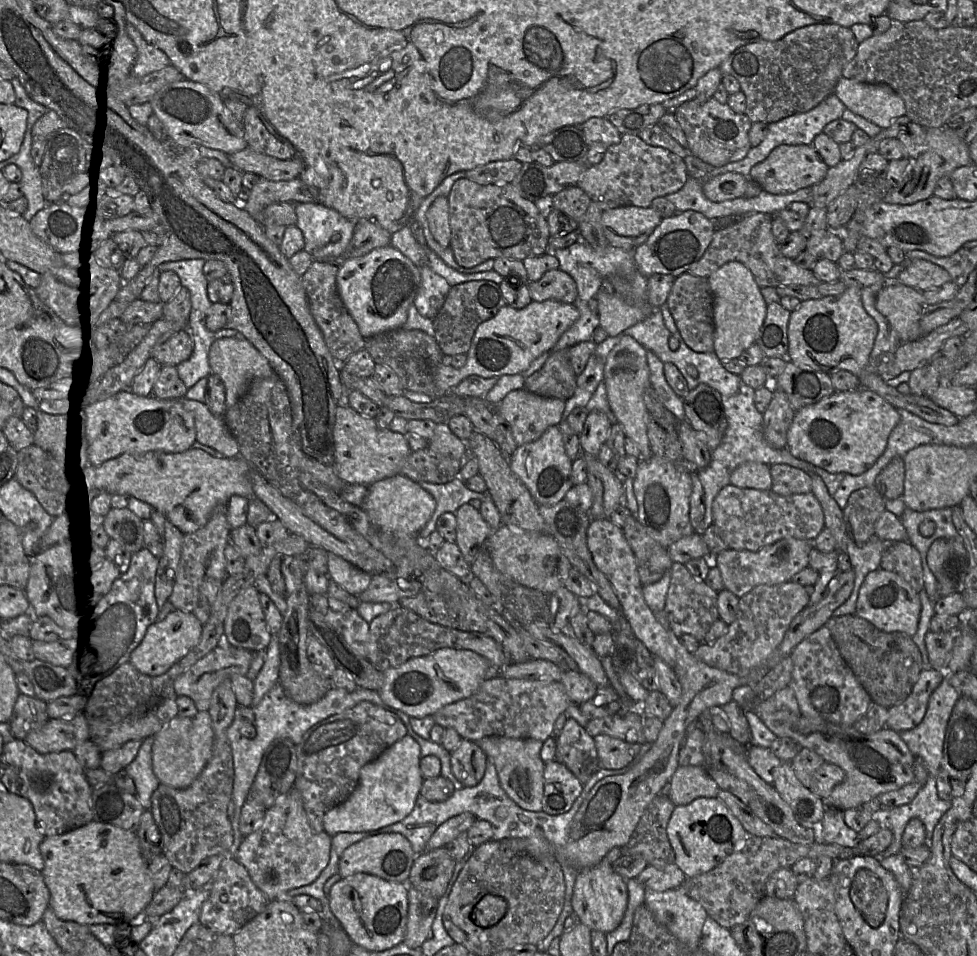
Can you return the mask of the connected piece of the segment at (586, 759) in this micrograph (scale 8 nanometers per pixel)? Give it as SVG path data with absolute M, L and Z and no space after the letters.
M567 718L556 745L556 759L577 778L592 776L601 768L594 737L573 718Z

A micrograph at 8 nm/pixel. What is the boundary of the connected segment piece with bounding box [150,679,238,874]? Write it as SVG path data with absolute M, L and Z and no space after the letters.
M225 679L213 691L210 707L214 742L212 756L201 774L186 789L160 784L151 796L150 811L162 835L162 852L173 868L186 874L204 859L227 855L233 844L233 830L227 814L232 798L234 767L227 729L232 724L237 701L230 679Z

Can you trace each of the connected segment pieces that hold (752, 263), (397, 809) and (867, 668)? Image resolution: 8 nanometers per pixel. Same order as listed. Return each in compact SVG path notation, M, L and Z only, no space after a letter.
M754 213L745 215L741 221L727 227L717 228L703 256L688 272L695 276L708 278L724 264L737 261L751 271L760 288L777 288L788 285L817 286L821 282L811 270L799 267L792 259L781 254L779 244L772 233L772 221L772 215Z
M406 734L360 769L358 784L353 793L324 815L324 831L330 836L339 832L366 832L403 820L413 810L424 781L420 760L420 745Z
M854 615L831 617L825 624L846 664L873 703L886 709L903 703L922 671L922 657L912 637L900 632L884 632Z

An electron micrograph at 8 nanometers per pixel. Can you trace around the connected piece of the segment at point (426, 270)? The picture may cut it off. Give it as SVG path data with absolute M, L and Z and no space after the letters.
M427 264L419 267L421 285L413 304L422 316L434 319L443 307L452 286Z

